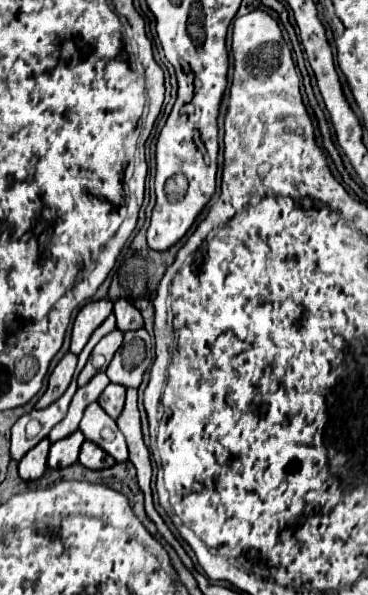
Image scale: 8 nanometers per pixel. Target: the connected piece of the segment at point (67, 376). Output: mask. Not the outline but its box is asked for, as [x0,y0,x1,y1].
[36,353,76,409]

